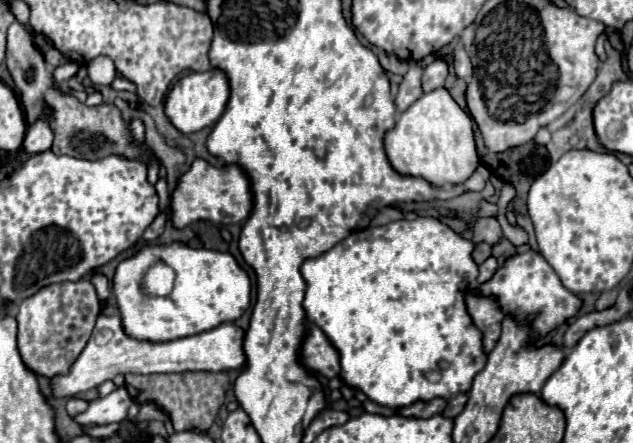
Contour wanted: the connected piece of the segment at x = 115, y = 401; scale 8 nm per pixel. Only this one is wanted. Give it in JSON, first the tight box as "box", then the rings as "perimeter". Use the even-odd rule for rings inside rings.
{"box":[74,388,132,426],"perimeter":[[[120,388],[112,394],[108,394],[106,398],[98,398],[94,400],[86,412],[82,412],[80,416],[74,416],[74,420],[80,426],[86,424],[112,424],[112,422],[122,422],[126,418],[126,412],[132,404],[132,398],[128,394],[126,388]]]}

